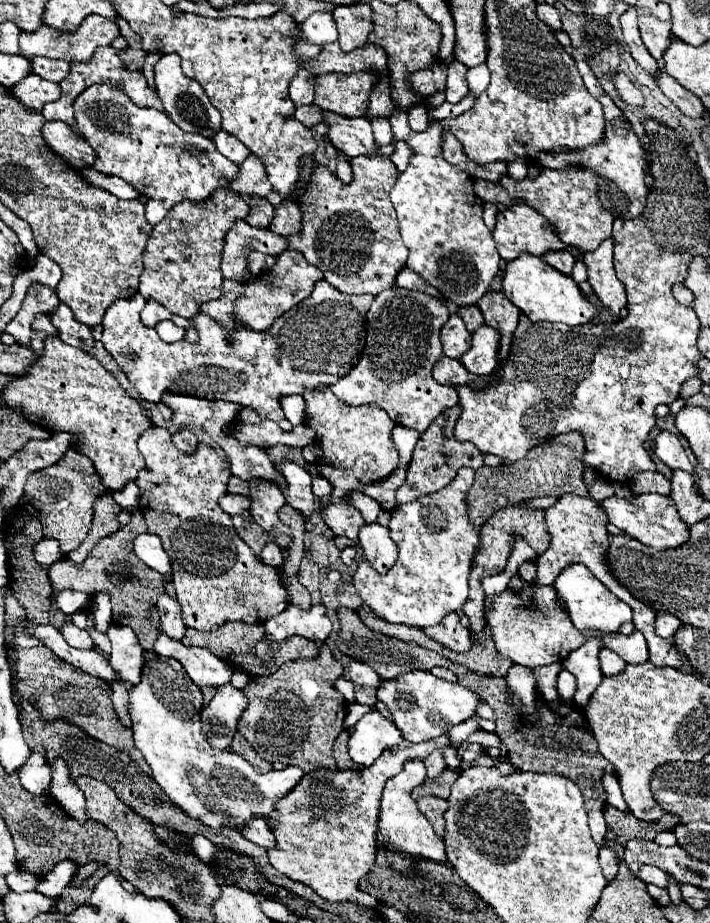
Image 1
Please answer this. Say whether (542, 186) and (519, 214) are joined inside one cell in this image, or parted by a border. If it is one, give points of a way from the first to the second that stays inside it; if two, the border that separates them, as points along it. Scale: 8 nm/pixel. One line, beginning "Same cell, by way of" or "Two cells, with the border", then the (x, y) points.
Two cells, with the border (525, 204), (546, 217), (553, 225), (553, 228), (555, 228), (558, 237), (568, 247)

